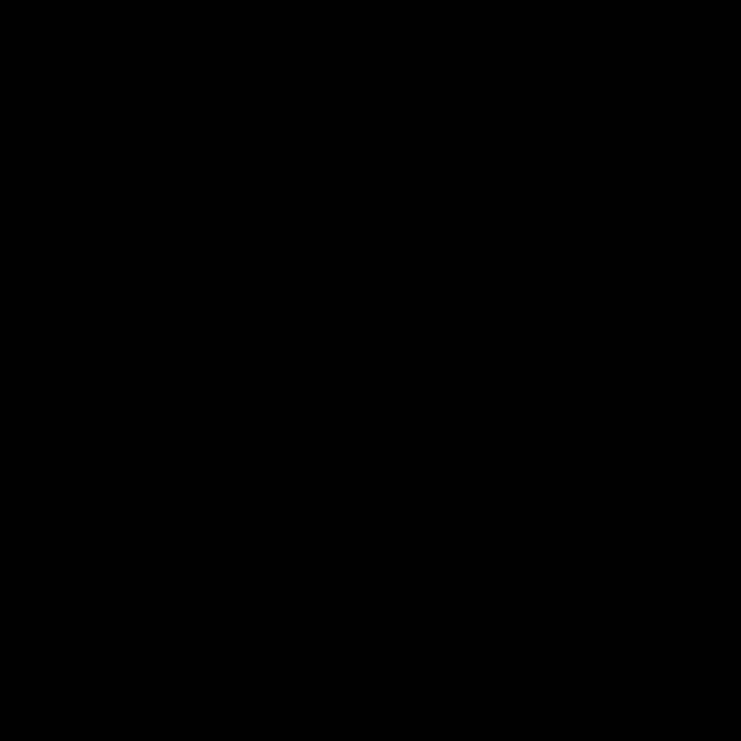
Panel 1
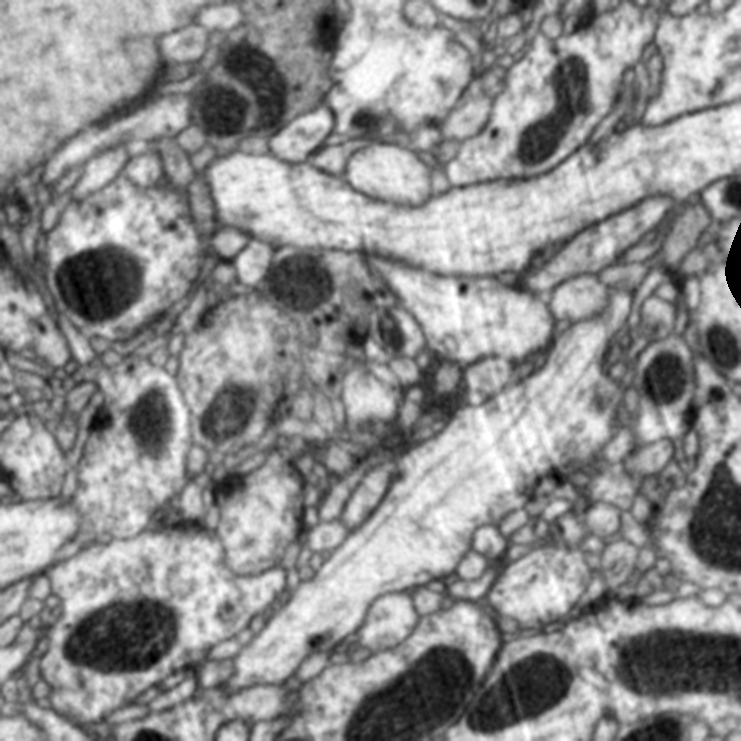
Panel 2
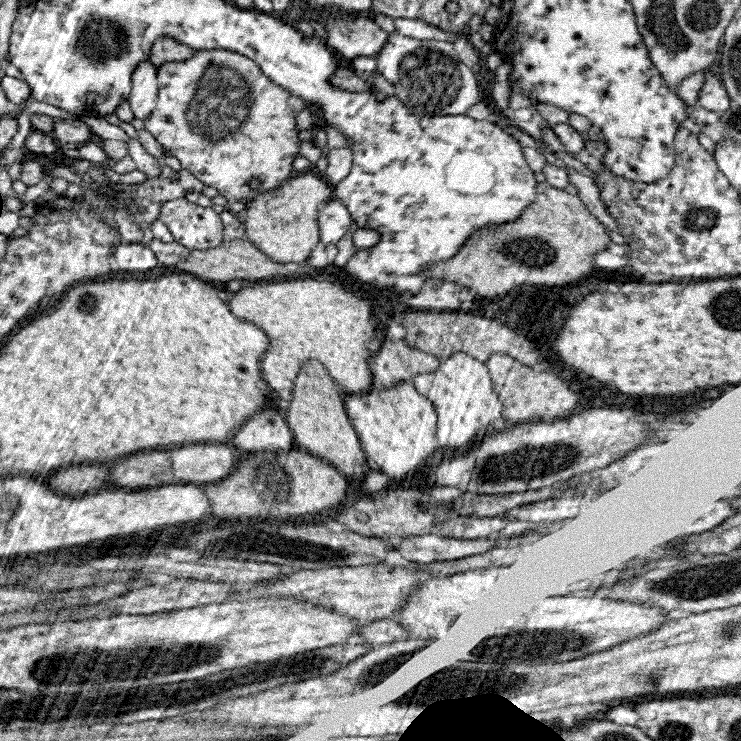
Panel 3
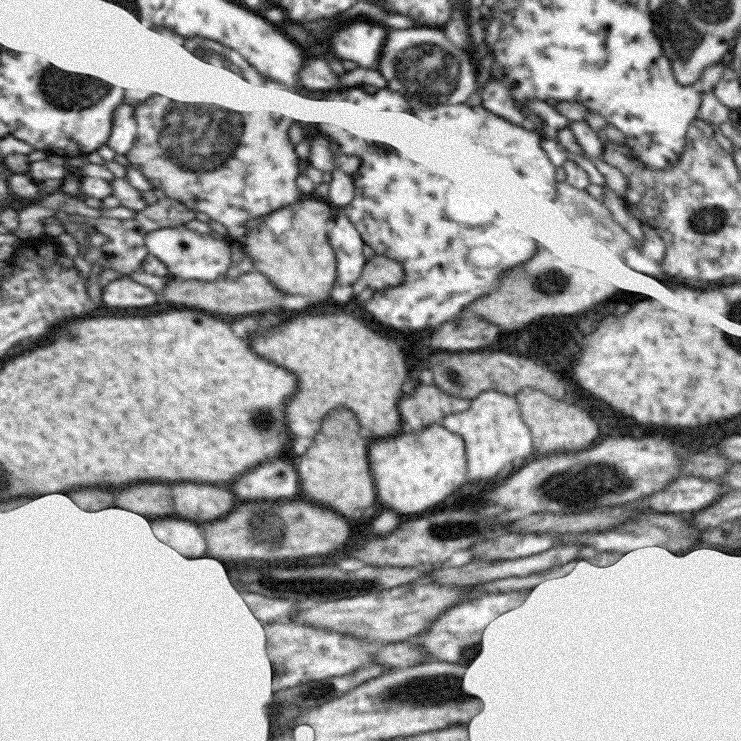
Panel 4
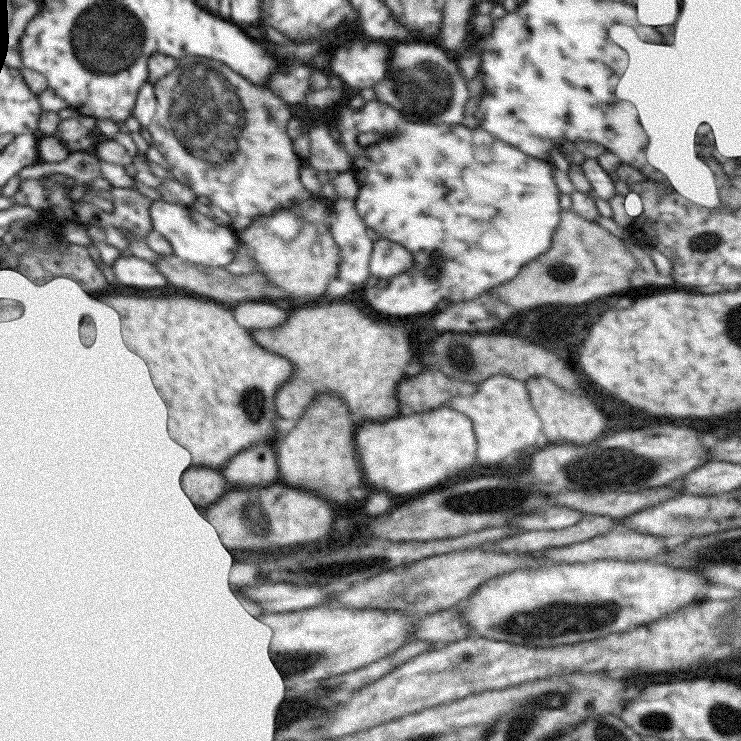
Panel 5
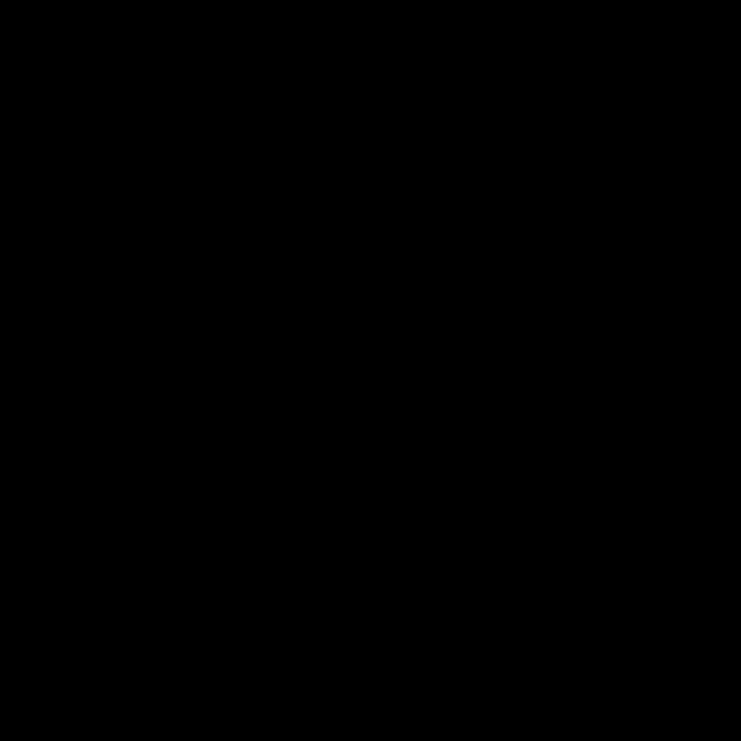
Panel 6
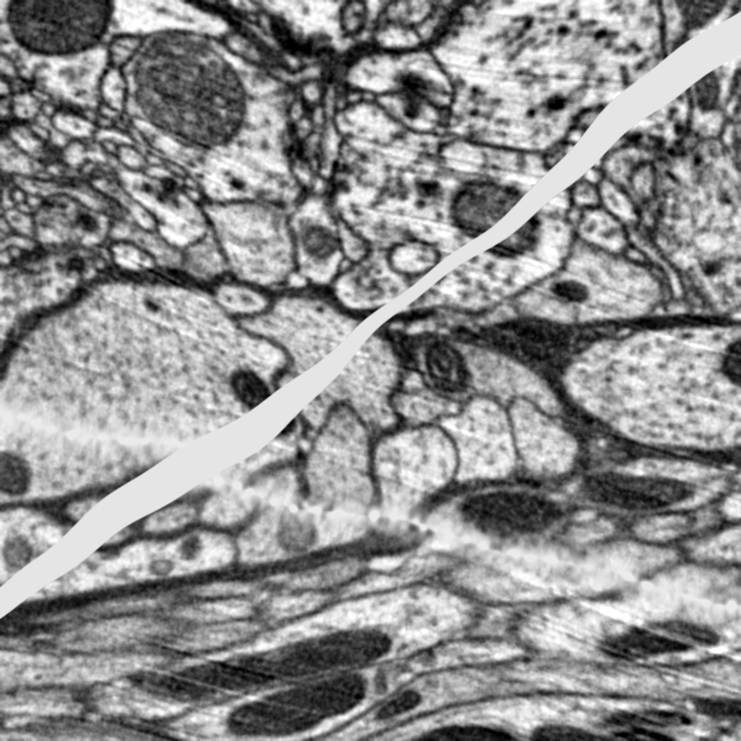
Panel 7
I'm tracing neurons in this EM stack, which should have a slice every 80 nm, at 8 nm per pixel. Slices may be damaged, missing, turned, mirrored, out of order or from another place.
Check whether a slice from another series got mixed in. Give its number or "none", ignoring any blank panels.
2

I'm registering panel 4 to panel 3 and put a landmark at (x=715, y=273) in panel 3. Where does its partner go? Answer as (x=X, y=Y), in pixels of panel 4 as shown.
(x=730, y=277)

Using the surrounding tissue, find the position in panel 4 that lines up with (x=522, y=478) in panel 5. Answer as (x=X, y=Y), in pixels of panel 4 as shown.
(x=510, y=502)

